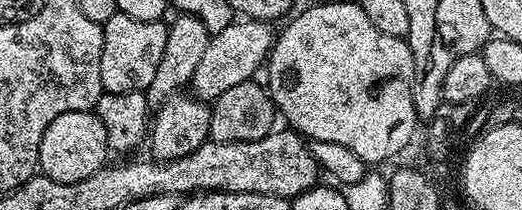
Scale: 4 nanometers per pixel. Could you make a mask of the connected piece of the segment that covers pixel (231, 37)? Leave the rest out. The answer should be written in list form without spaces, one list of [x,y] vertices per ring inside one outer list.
[[[232,20],[231,25],[225,27],[225,31],[214,34],[209,47],[205,47],[205,59],[201,59],[197,71],[193,71],[190,92],[200,101],[210,103],[225,95],[229,87],[237,87],[237,83],[250,81],[257,67],[265,64],[267,58],[271,56],[273,44],[271,29],[272,26],[265,21]]]

